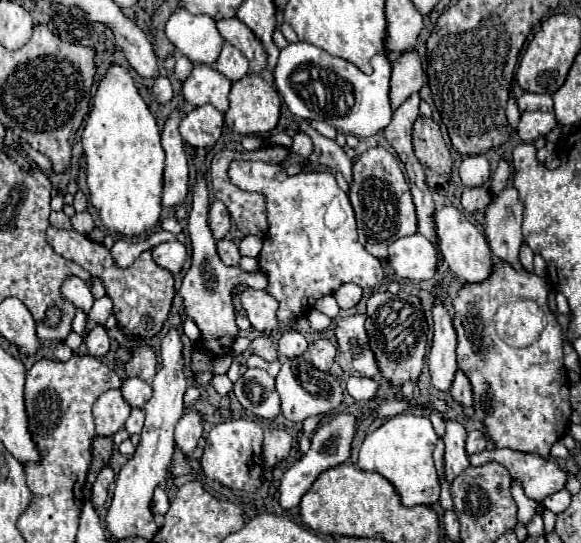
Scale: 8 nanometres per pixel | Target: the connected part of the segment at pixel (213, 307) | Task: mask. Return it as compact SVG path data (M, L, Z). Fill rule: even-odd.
M197 173L193 183L193 209L189 215L189 239L191 239L191 267L183 277L183 285L179 289L183 297L183 309L189 319L193 319L201 331L201 345L213 355L223 355L227 351L227 345L233 343L233 339L239 333L239 327L235 323L235 313L231 307L231 291L237 285L249 285L263 289L263 281L267 283L267 277L261 275L249 275L245 271L239 271L239 267L227 267L217 255L215 239L211 235L209 223L209 189L203 173Z

